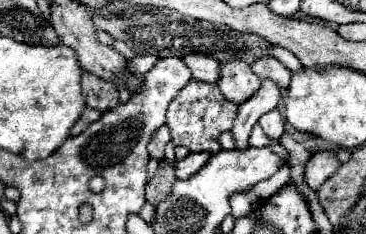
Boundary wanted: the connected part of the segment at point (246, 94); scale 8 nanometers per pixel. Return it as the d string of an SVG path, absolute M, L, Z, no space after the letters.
M233 60L221 66L219 90L227 100L235 104L243 104L259 90L259 86L261 86L261 78L251 70L249 64L241 60Z

